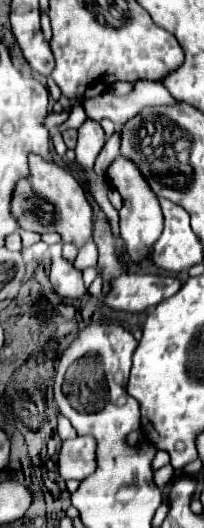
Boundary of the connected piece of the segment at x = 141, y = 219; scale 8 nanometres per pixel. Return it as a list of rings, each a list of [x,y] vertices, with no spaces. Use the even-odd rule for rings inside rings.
[[[118,156],[110,164],[108,180],[116,190],[120,190],[124,200],[124,206],[120,208],[120,234],[126,254],[132,262],[140,262],[152,252],[152,246],[162,234],[162,210],[158,206],[158,198],[154,196],[150,186],[146,186],[146,180],[142,178],[142,174],[138,174],[138,168],[132,162],[126,162],[126,158],[122,156]]]

